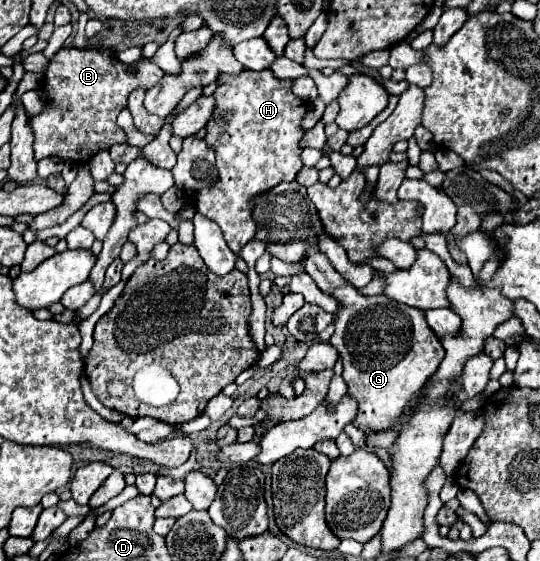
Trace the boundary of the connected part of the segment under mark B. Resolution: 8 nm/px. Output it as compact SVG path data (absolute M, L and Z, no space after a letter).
M68 46L60 48L44 74L46 106L38 116L30 118L36 136L36 160L46 156L60 156L64 160L74 160L76 164L86 164L96 152L108 150L112 144L126 142L126 134L118 128L116 118L126 106L128 94L134 88L148 90L164 76L164 72L148 60L140 60L134 66L138 74L130 74L128 64L114 56L102 52L98 54L96 50L78 50Z

